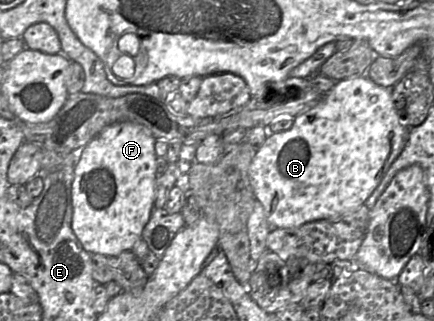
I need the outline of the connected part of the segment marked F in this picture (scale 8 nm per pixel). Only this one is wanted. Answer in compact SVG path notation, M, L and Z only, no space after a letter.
M134 122L104 128L77 156L71 190L72 230L90 254L117 256L131 251L154 209L156 198L156 139Z

